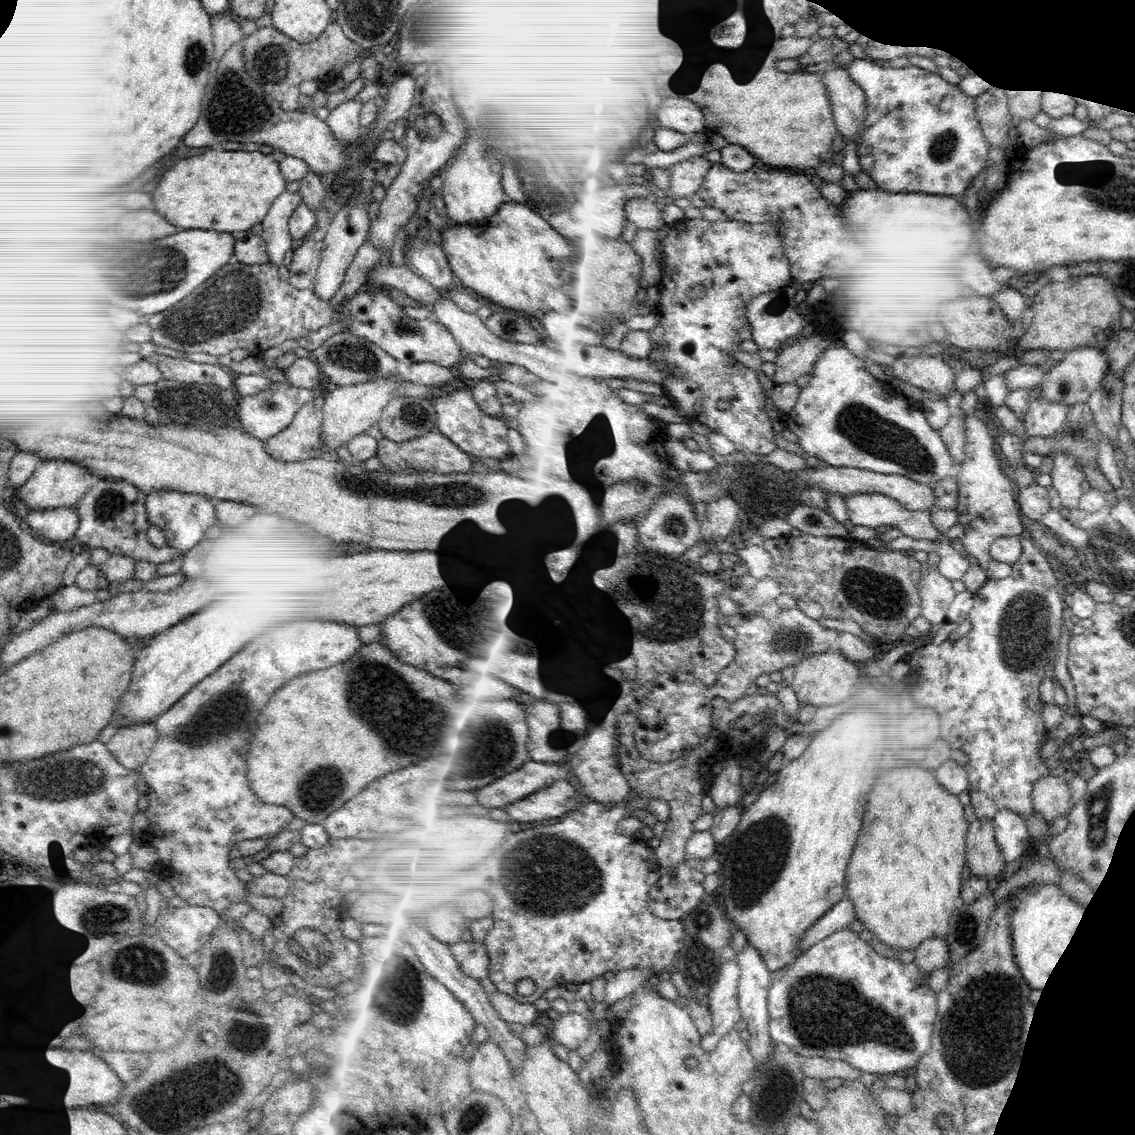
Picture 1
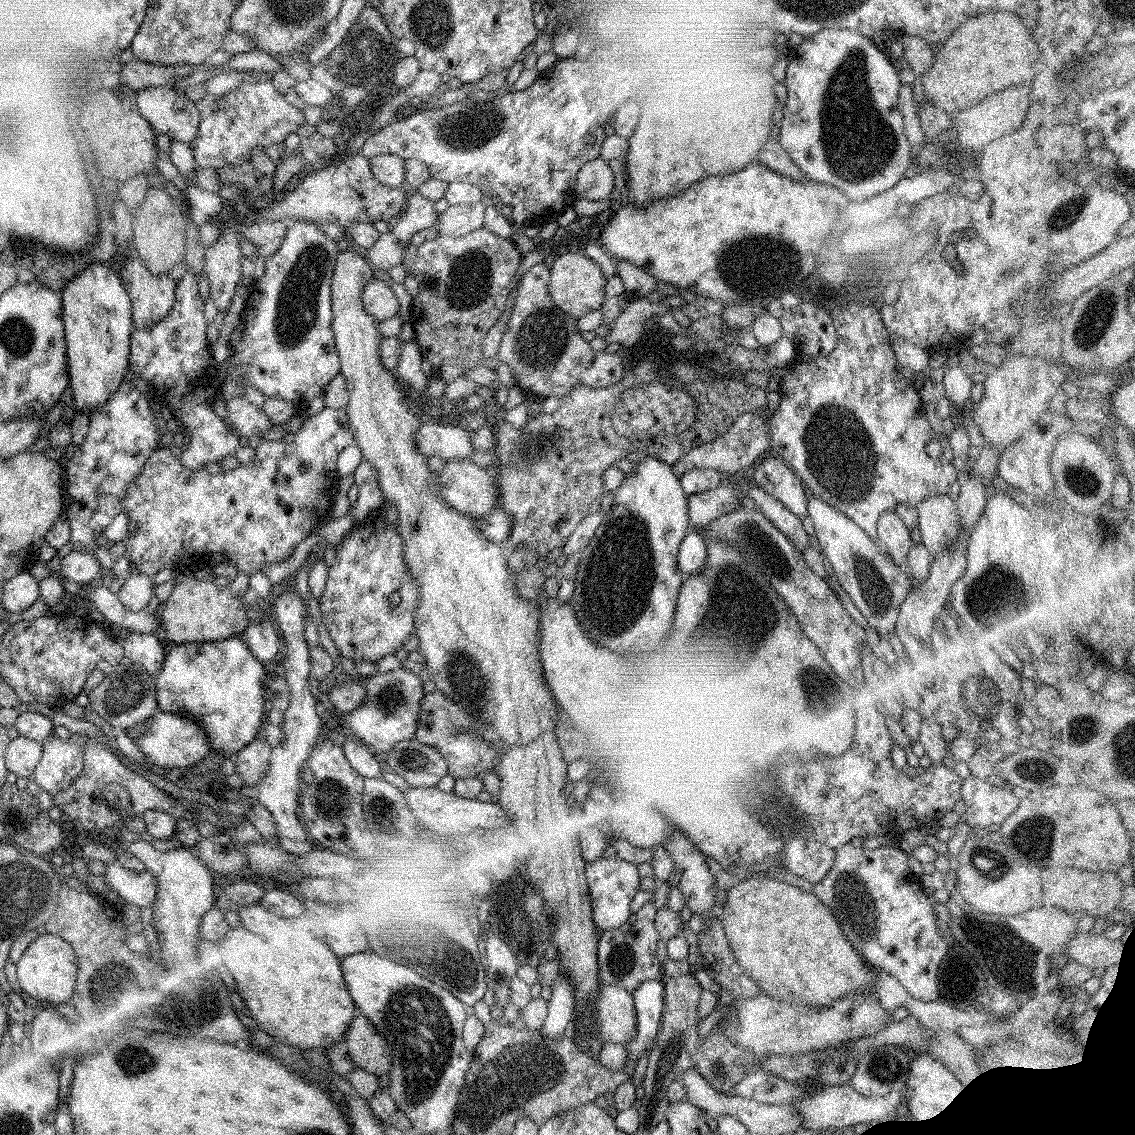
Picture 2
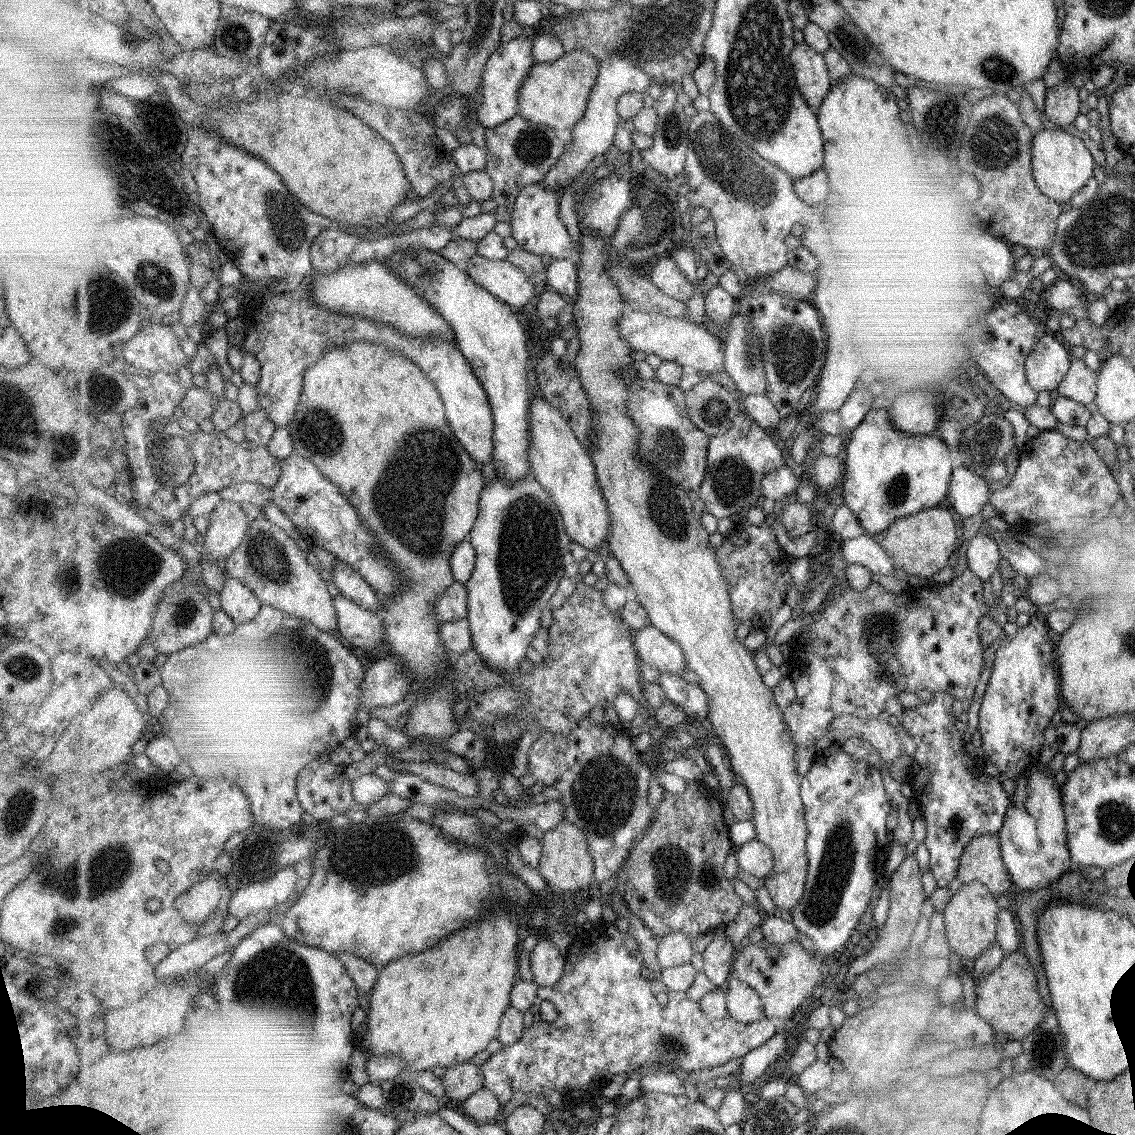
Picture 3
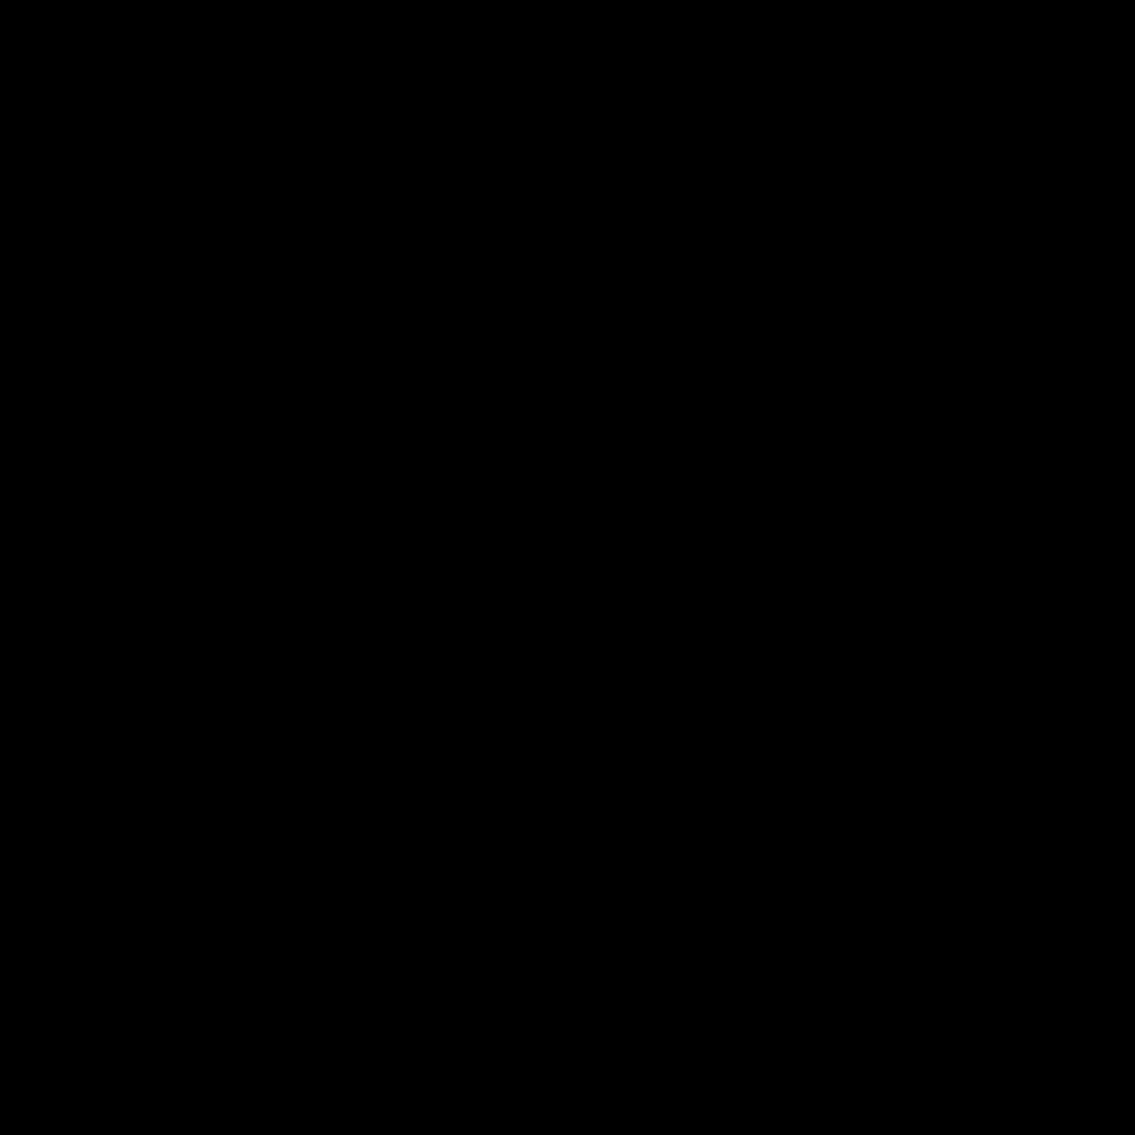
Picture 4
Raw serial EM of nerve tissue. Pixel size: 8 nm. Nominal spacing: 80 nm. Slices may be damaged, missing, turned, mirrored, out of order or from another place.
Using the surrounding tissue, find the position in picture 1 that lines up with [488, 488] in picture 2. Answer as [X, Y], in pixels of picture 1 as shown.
[653, 554]

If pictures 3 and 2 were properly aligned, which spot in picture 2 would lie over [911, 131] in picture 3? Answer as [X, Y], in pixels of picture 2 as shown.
[231, 992]

